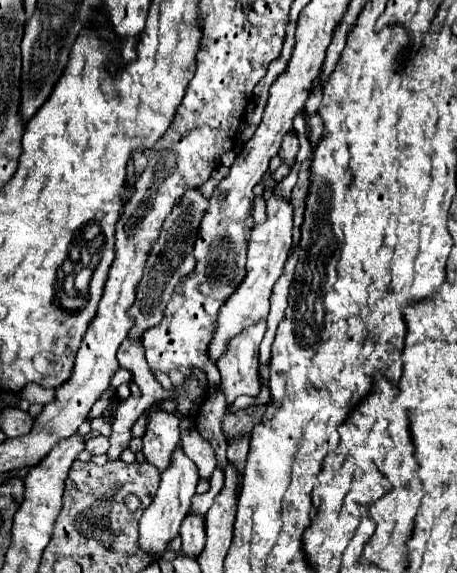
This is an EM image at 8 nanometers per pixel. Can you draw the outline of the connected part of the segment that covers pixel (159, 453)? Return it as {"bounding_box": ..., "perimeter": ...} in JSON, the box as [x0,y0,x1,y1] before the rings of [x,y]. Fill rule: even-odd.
{"bounding_box":[142,409,180,473],"perimeter":[[[150,409],[148,427],[142,441],[144,441],[142,453],[146,461],[162,473],[170,465],[172,453],[180,443],[178,417],[160,409]]]}

